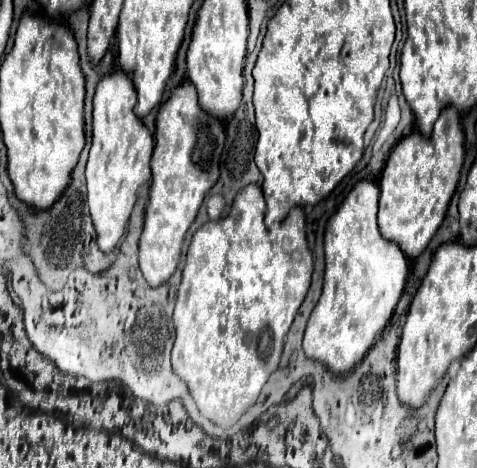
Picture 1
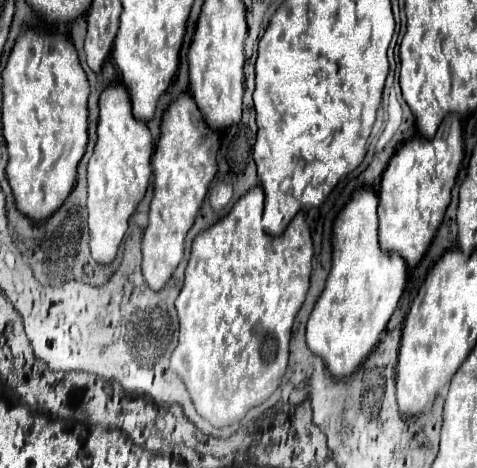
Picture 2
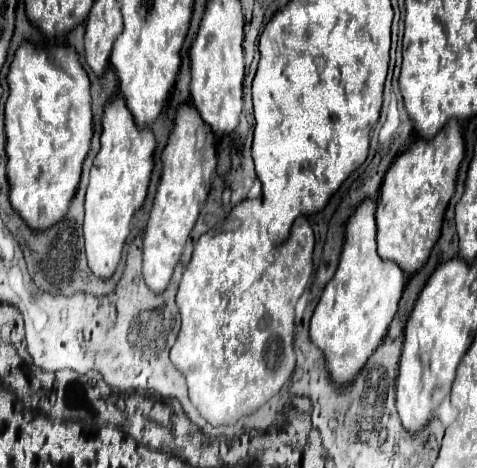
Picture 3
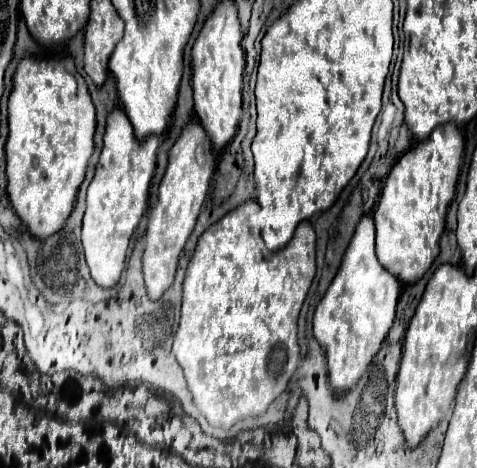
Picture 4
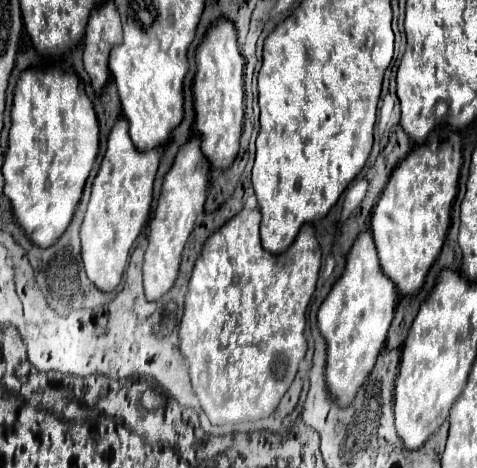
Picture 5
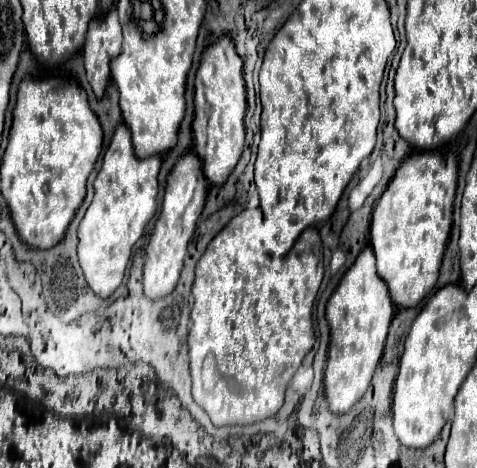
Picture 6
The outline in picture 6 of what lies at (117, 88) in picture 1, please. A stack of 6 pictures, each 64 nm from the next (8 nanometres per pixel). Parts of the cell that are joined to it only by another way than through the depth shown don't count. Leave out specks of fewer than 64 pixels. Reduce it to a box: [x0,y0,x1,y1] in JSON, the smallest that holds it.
[78,124,160,298]

